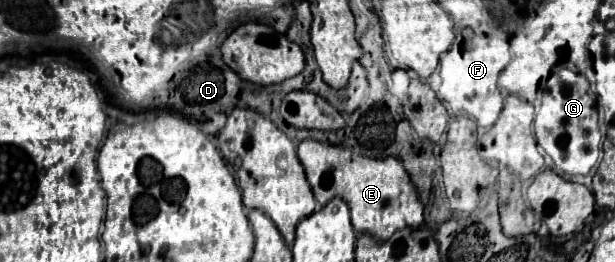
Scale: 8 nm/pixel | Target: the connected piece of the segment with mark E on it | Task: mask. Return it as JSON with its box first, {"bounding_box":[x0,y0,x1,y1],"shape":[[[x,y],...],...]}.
{"bounding_box":[298,140,424,240],"shape":[[[302,140],[298,144],[298,158],[306,170],[308,182],[318,204],[326,204],[330,198],[344,198],[352,212],[352,226],[358,234],[370,232],[378,240],[388,240],[392,232],[424,224],[424,204],[410,180],[410,174],[398,158],[366,158],[354,156],[350,148],[324,144],[318,140]]]}

